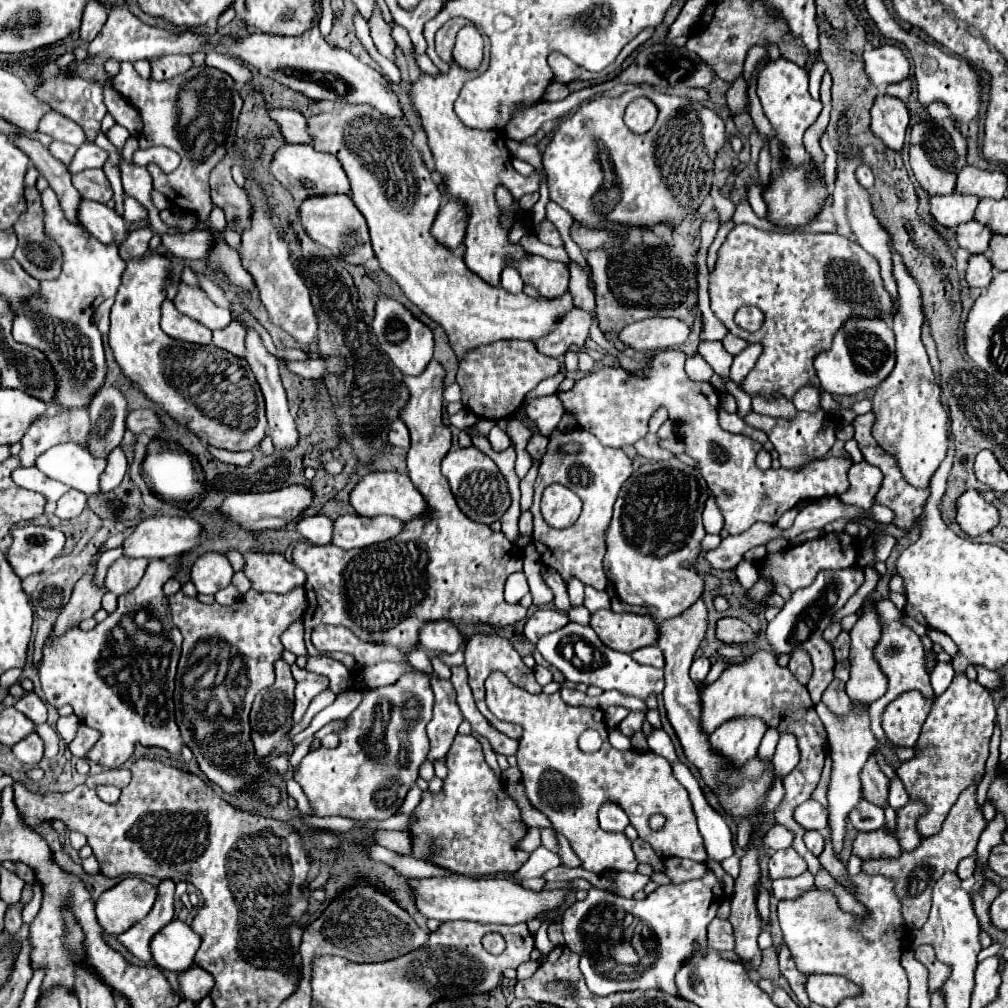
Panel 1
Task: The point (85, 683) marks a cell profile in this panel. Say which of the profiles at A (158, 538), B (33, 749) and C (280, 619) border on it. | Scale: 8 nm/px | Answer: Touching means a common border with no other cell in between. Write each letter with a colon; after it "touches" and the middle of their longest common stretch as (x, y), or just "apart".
A: touches (165, 558)
B: apart
C: touches (178, 630)

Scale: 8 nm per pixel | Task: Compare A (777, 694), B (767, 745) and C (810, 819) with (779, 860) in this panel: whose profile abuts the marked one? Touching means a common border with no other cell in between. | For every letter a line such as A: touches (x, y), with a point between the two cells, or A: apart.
A: touches (801, 856)
B: apart
C: apart

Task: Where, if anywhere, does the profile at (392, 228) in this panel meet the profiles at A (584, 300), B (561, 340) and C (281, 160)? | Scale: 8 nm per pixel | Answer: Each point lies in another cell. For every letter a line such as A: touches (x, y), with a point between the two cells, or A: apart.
A: touches (571, 298)
B: touches (554, 325)
C: touches (338, 160)

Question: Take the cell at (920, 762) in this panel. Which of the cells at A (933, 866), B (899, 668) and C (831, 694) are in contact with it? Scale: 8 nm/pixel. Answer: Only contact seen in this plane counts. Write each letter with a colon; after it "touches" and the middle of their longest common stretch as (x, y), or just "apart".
A: touches (948, 812)
B: touches (911, 758)
C: apart

